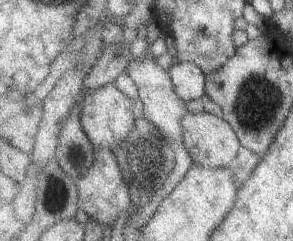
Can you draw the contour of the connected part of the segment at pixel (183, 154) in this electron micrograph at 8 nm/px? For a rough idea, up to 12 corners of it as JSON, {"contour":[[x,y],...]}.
{"contour":[[152,57],[132,61],[150,119],[175,148],[175,168],[151,199],[154,212],[195,165],[183,139],[189,113],[172,77]]}

